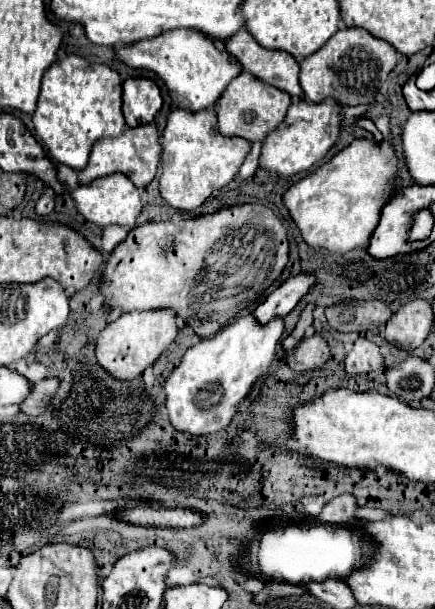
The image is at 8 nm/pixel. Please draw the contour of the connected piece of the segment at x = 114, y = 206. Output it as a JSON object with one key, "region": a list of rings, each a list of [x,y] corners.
{"region":[[[113,173],[113,175],[107,175],[107,177],[93,179],[89,185],[79,185],[77,189],[71,191],[71,197],[77,203],[79,213],[87,221],[91,221],[99,227],[105,227],[105,225],[111,225],[111,223],[115,223],[115,225],[135,225],[135,219],[141,213],[141,197],[137,193],[137,187],[123,173]]]}

